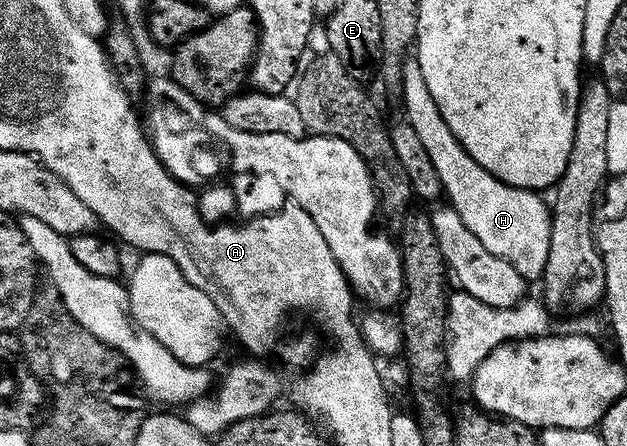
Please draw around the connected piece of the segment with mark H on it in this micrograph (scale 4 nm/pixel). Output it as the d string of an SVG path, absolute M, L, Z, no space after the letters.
M415 58L404 61L404 79L400 81L399 99L404 99L403 119L412 127L414 134L422 141L430 162L434 162L434 170L438 170L438 178L443 195L448 196L447 203L462 218L466 230L490 250L490 254L498 254L498 258L506 258L514 270L524 277L525 281L539 281L544 275L546 258L550 254L550 230L552 214L546 200L539 191L531 188L515 188L482 170L466 150L454 138L450 126L446 126L446 118L438 110L438 102L430 98L430 90L426 86L426 78L422 78L422 70Z

